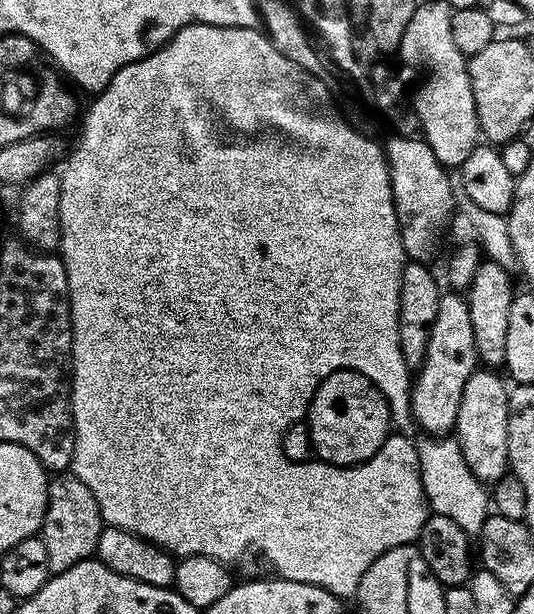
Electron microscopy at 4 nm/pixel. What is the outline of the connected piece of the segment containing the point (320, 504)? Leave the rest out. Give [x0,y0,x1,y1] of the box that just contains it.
[59,23,490,597]

